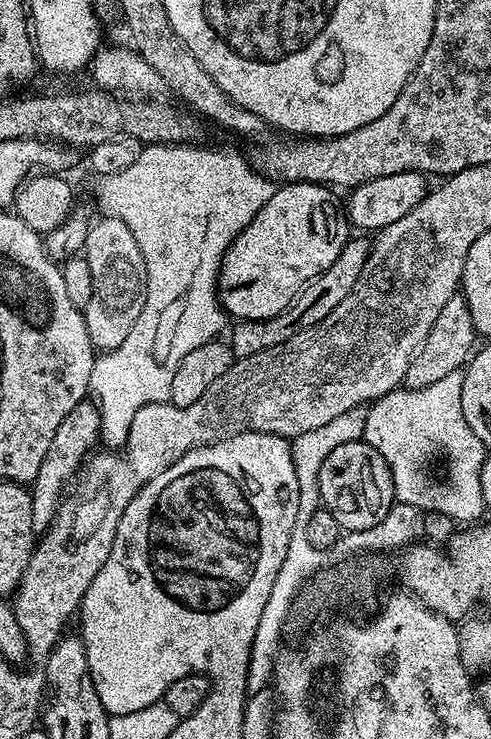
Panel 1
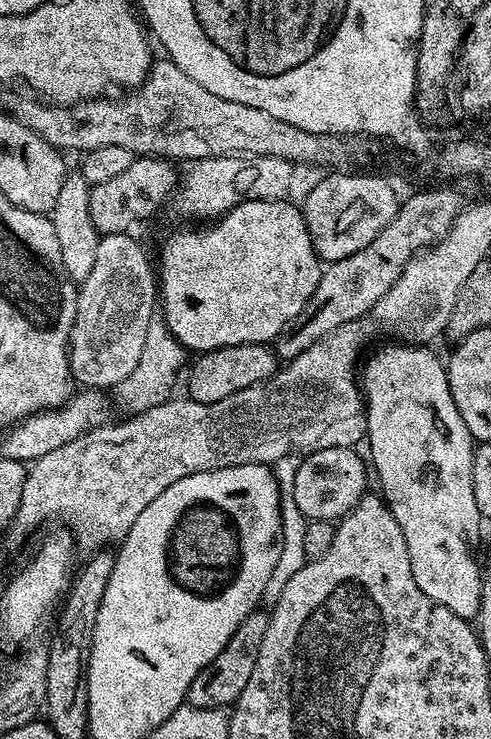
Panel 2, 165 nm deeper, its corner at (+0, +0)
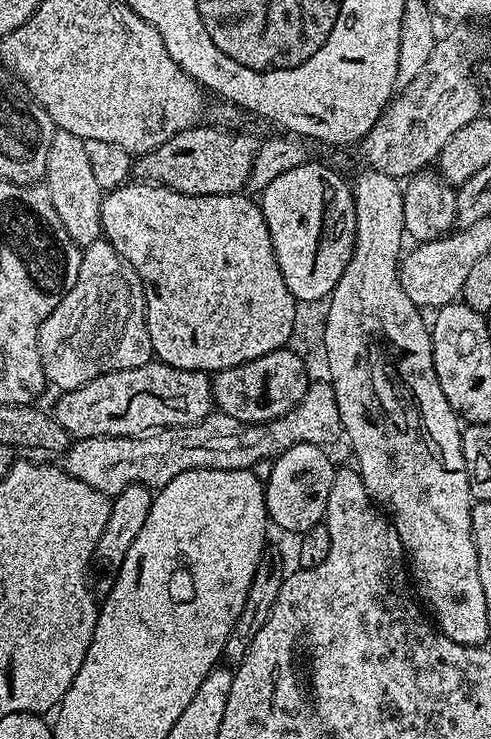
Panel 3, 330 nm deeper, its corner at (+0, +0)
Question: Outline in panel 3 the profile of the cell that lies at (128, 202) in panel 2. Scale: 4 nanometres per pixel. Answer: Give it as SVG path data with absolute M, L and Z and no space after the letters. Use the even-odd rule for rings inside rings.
M193 126L174 134L170 142L139 157L134 172L141 181L151 182L187 196L230 196L249 183L258 140L248 132L228 126Z

